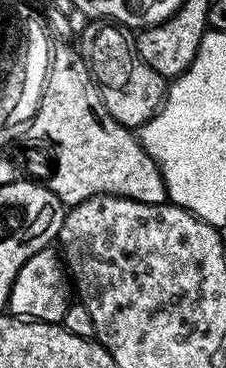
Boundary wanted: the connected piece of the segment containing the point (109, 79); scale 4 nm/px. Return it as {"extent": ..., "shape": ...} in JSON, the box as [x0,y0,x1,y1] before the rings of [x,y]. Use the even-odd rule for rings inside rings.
{"extent":[89,24,168,128],"shape":[[[103,24],[91,38],[89,65],[95,85],[101,92],[101,100],[122,126],[138,128],[146,124],[156,114],[167,97],[168,79],[161,77],[141,56],[135,47],[135,38],[118,24]]]}

